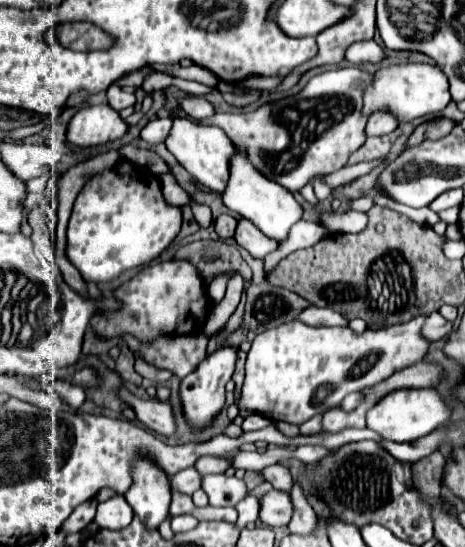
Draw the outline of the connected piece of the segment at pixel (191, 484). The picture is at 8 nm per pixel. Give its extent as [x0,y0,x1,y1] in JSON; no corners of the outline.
[169,468,201,494]

